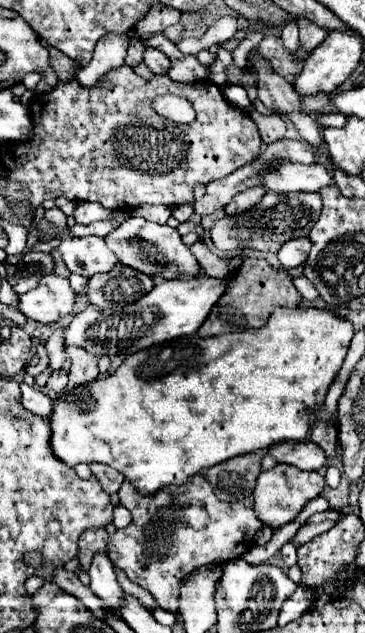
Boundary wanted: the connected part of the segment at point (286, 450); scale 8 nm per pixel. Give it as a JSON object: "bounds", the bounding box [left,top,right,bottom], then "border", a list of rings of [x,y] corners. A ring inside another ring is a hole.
{"bounds":[269,442,327,470],"border":[[[283,442],[269,448],[269,454],[301,470],[321,470],[327,464],[325,452],[313,442]]]}

